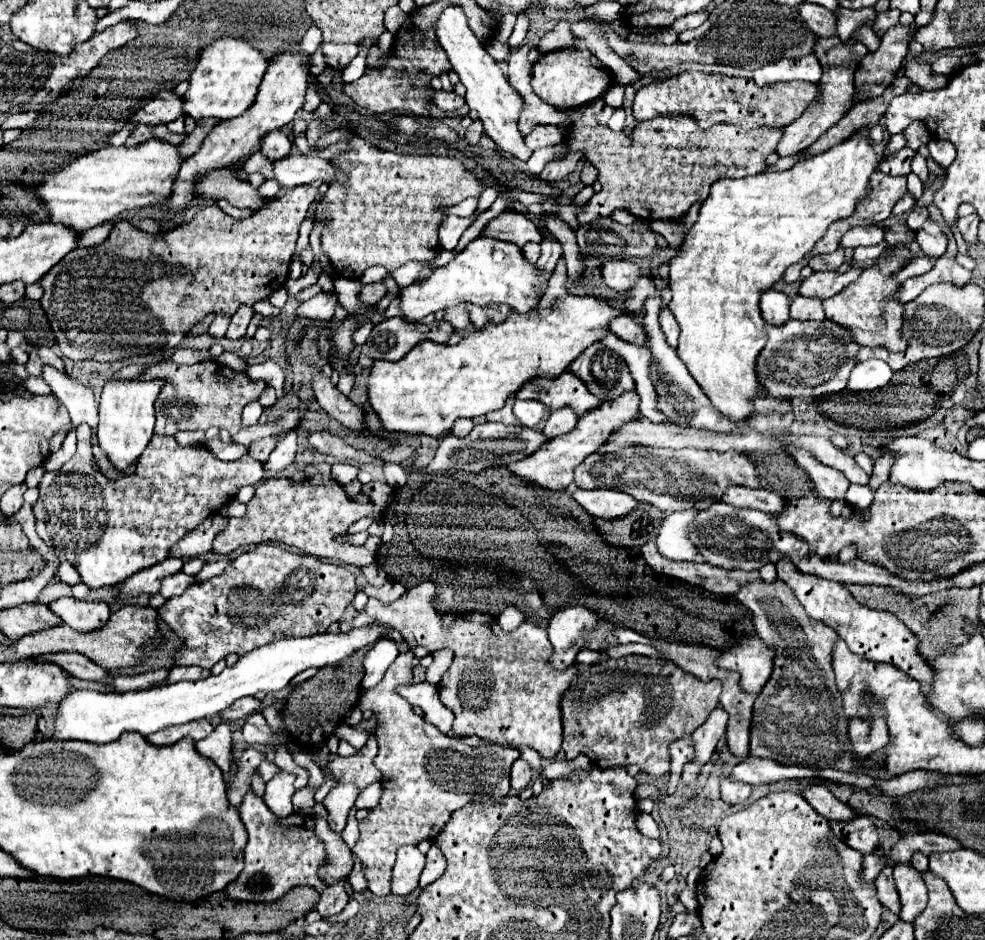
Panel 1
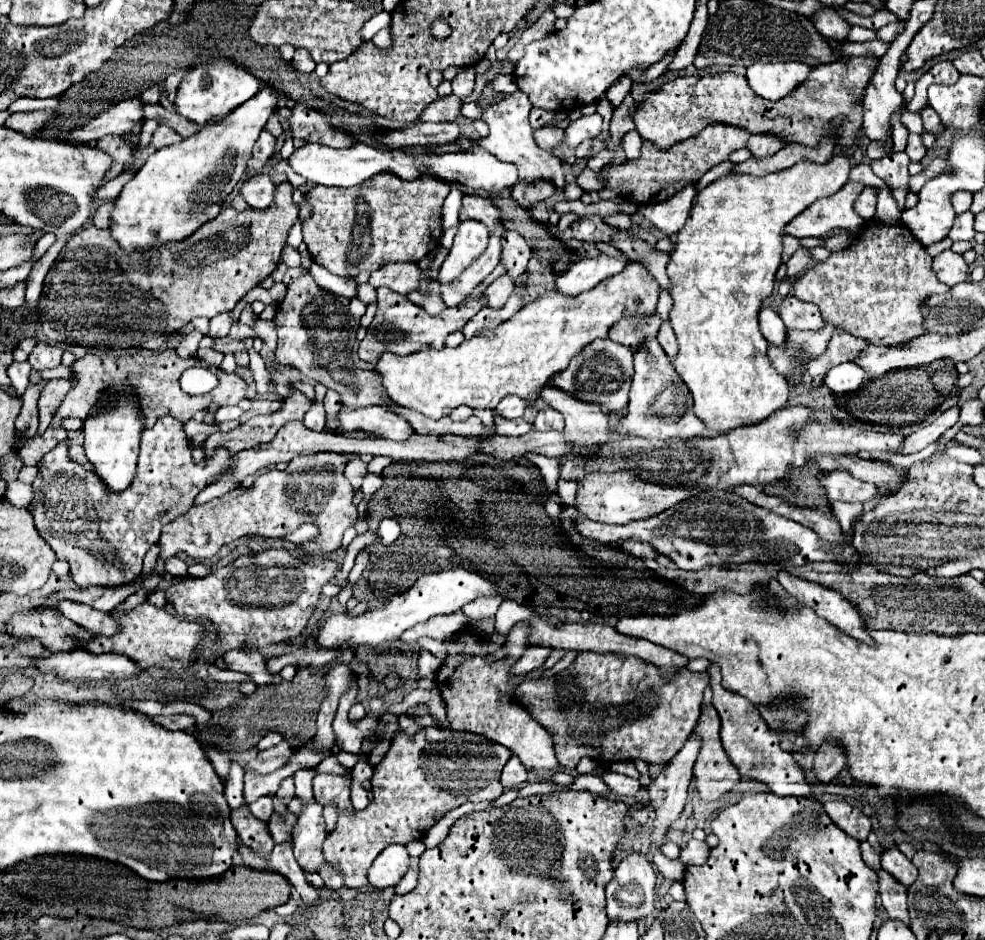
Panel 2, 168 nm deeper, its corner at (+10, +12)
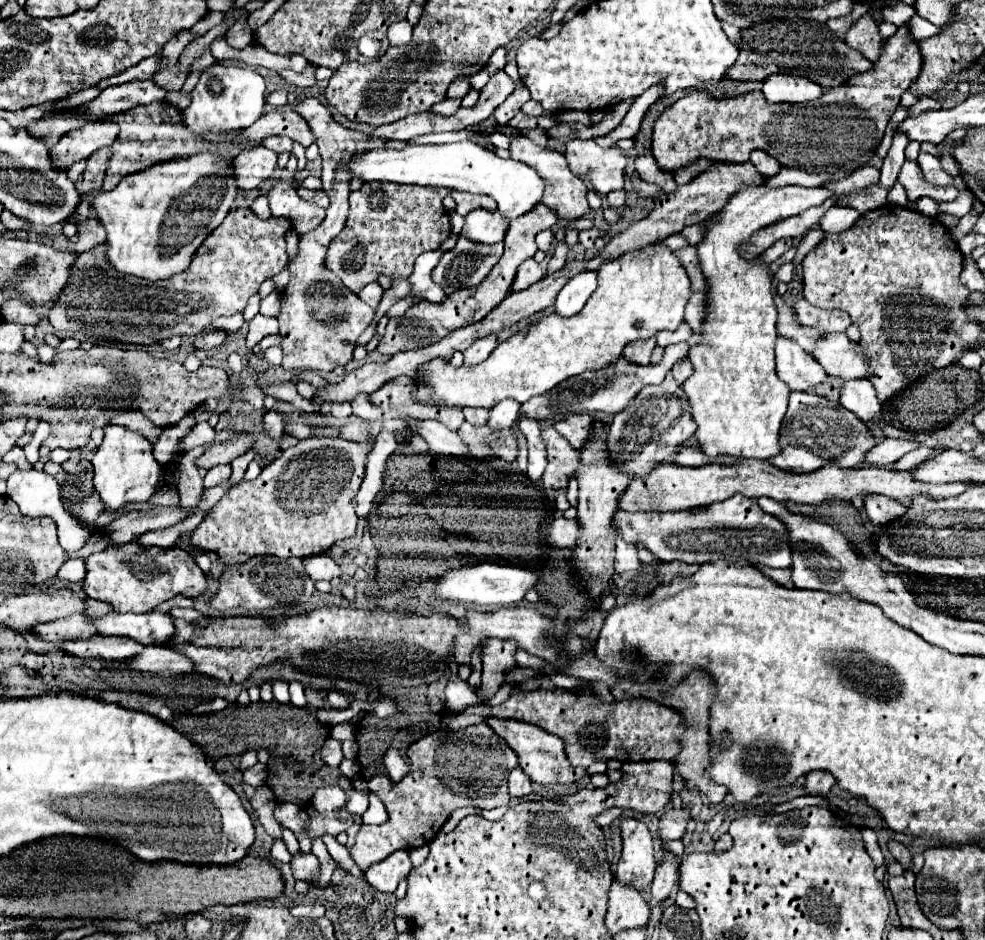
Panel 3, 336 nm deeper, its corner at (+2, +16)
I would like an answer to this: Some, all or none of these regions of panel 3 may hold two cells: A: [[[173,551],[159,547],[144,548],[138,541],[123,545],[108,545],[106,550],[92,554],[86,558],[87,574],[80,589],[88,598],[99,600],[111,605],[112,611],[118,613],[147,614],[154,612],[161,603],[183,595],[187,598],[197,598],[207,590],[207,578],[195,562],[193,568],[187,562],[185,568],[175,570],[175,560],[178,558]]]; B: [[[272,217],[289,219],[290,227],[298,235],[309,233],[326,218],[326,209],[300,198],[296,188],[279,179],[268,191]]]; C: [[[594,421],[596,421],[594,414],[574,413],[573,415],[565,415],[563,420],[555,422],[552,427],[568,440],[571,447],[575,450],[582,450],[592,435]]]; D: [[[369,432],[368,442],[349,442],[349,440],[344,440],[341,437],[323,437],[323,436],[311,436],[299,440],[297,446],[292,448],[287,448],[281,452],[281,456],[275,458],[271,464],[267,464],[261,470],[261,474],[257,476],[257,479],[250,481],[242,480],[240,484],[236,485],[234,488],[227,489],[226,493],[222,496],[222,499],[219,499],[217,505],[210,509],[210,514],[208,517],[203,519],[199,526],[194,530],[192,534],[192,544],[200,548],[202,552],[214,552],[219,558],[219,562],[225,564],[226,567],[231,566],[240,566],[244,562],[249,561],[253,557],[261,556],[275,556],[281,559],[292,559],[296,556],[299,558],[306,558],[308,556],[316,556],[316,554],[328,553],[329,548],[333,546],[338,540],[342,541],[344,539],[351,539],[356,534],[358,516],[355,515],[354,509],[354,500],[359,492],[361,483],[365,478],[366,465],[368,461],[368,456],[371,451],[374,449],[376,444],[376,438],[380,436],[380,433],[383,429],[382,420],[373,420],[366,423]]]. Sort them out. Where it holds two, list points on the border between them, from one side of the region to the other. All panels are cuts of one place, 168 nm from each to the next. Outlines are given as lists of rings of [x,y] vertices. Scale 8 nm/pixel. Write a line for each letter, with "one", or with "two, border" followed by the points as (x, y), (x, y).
A: one
B: one
C: one
D: one

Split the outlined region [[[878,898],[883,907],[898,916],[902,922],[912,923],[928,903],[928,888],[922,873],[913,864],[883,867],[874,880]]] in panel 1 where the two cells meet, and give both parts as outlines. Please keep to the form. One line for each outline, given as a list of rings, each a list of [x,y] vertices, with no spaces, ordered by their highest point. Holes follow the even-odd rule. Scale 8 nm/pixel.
[[[900,863],[893,867],[893,877],[902,906],[898,917],[902,922],[912,923],[928,903],[928,888],[922,873],[913,864]]]
[[[883,867],[881,873],[876,876],[874,883],[883,907],[889,909],[895,916],[899,916],[902,906],[893,877],[893,867]]]

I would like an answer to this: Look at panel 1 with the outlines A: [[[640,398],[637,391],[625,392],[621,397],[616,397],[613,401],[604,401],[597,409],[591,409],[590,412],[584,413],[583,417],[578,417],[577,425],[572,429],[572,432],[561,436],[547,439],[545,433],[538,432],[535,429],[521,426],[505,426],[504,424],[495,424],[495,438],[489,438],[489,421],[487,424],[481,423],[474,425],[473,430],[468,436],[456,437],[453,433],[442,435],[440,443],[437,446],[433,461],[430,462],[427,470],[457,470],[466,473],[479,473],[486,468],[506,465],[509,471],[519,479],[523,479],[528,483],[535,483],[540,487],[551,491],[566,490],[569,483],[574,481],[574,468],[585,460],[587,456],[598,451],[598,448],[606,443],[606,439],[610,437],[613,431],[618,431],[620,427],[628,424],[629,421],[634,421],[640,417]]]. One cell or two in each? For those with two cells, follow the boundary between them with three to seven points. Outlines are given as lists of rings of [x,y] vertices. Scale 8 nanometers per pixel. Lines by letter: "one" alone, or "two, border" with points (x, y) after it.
A: two, border (548, 440), (527, 457), (506, 465)

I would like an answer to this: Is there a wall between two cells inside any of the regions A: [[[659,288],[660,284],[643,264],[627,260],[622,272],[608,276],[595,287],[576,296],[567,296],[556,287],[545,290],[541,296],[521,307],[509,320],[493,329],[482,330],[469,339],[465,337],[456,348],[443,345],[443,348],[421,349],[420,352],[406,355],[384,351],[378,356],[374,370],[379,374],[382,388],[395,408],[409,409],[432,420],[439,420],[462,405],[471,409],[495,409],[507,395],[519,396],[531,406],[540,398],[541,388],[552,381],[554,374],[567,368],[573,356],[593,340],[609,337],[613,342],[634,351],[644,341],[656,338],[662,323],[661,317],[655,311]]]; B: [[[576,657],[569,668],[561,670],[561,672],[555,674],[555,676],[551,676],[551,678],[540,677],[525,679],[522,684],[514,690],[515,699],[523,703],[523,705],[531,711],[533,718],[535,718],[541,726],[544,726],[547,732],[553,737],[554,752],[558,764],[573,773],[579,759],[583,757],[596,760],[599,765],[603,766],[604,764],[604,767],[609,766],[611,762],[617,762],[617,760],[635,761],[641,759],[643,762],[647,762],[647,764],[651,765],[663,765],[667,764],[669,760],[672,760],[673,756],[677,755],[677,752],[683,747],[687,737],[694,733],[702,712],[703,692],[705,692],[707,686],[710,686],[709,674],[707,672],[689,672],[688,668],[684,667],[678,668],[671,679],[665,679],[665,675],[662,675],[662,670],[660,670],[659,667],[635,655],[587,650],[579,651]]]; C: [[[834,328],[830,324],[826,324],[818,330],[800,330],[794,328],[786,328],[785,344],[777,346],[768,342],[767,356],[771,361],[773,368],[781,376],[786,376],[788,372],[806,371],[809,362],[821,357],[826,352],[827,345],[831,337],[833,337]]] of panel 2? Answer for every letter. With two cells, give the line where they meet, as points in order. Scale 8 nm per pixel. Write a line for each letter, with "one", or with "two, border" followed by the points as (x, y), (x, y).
A: two, border (655, 312), (643, 315), (623, 315), (608, 330), (608, 336)
B: one
C: one

